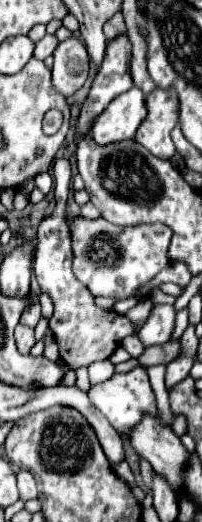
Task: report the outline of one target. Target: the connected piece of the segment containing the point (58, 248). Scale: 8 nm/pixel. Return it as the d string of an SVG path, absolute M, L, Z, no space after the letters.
M57 159L53 167L53 179L55 179L55 199L57 207L53 215L43 217L37 227L37 249L35 249L35 277L43 293L47 293L53 301L53 317L49 321L55 341L59 345L61 359L71 367L77 369L79 365L89 365L93 361L109 359L109 355L119 347L123 337L135 333L135 325L125 317L117 315L115 311L105 311L93 305L93 295L89 289L79 283L71 271L71 233L65 221L65 201L71 187L71 167L67 159Z

